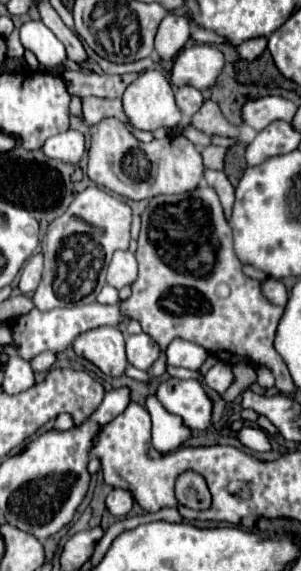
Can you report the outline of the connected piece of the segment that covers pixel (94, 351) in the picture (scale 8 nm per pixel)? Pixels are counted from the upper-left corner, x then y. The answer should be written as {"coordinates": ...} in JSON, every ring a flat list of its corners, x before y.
{"coordinates":[[96,327,84,331,72,343,74,353,92,361,104,375,120,377,128,365,124,335,116,327]]}

